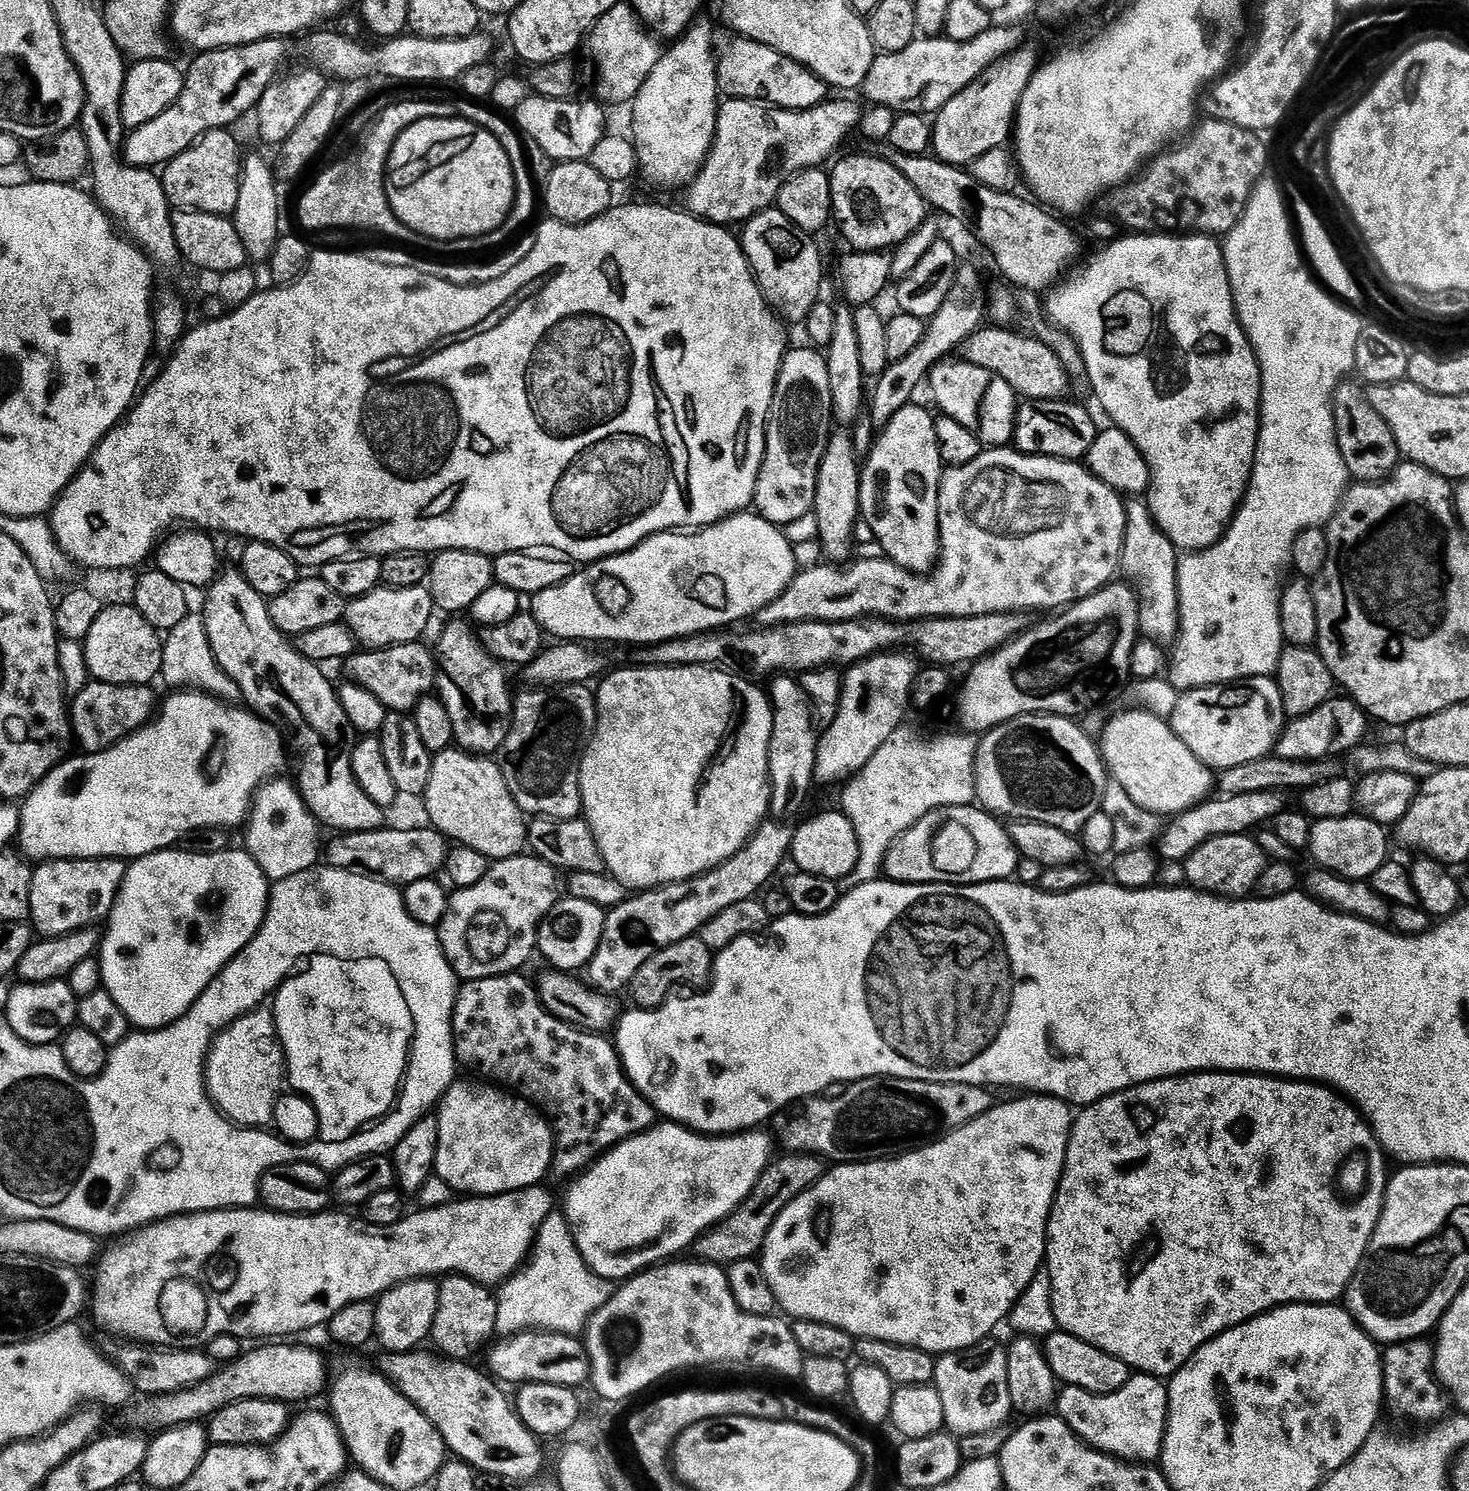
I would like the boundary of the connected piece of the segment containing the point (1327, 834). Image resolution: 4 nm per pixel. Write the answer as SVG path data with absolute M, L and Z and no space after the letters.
M1353 814L1351 816L1343 816L1342 818L1326 818L1313 823L1312 833L1310 834L1310 842L1307 851L1312 852L1312 856L1317 860L1316 864L1321 869L1333 872L1343 879L1371 881L1372 876L1378 870L1378 866L1382 866L1390 858L1388 852L1388 836L1390 840L1390 832L1385 825L1374 822L1368 816Z

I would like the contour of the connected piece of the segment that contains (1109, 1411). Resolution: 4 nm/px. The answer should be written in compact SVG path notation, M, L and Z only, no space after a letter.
M1136 1374L1126 1382L1126 1386L1122 1386L1122 1390L1105 1396L1096 1396L1093 1392L1087 1392L1078 1386L1064 1386L1059 1389L1054 1408L1060 1419L1070 1426L1070 1430L1079 1440L1089 1444L1091 1448L1097 1448L1099 1452L1115 1456L1118 1460L1141 1464L1152 1464L1160 1459L1164 1427L1168 1421L1168 1385L1163 1379Z

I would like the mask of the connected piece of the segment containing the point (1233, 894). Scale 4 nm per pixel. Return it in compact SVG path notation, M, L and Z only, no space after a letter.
M1226 834L1210 838L1210 842L1198 846L1198 850L1183 861L1182 868L1188 879L1185 881L1198 892L1210 892L1225 898L1248 898L1255 893L1258 878L1262 878L1262 870L1266 870L1269 862L1255 835Z

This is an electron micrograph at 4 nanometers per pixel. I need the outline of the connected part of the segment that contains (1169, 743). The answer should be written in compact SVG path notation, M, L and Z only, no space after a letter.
M1127 710L1121 716L1116 716L1109 722L1104 730L1104 737L1099 737L1098 747L1101 756L1104 757L1104 767L1108 770L1108 775L1111 779L1118 782L1118 786L1122 786L1122 790L1126 790L1126 794L1130 794L1130 798L1146 811L1150 811L1157 816L1157 818L1171 818L1179 816L1181 812L1188 812L1191 808L1197 808L1199 804L1204 803L1209 799L1214 792L1214 772L1208 765L1203 764L1199 758L1190 750L1190 746L1186 746L1186 742L1182 742L1182 738L1178 738L1178 734L1174 734L1171 723L1168 720L1160 720L1149 712L1141 712L1139 710Z

